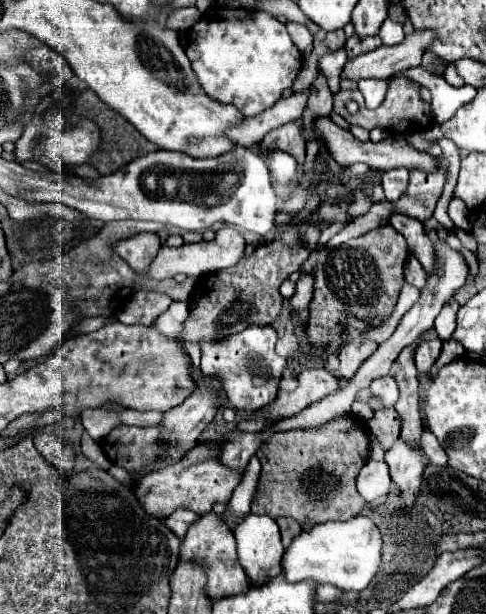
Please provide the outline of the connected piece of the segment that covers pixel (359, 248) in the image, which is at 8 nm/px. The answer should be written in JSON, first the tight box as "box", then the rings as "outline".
{"box":[303,225,409,345],"outline":[[[391,225],[377,227],[377,229],[357,237],[355,247],[349,247],[349,245],[341,245],[335,249],[319,247],[315,253],[311,253],[311,257],[303,263],[303,271],[309,271],[309,267],[315,269],[315,295],[313,295],[313,301],[309,305],[309,323],[307,323],[309,343],[325,345],[325,343],[337,339],[339,337],[339,319],[347,311],[355,313],[357,317],[371,321],[375,325],[385,321],[391,315],[391,311],[399,299],[401,287],[405,285],[403,267],[405,267],[407,257],[409,257],[407,243],[405,243],[403,235],[399,235]]]}

